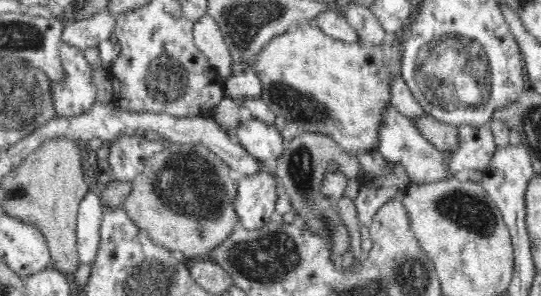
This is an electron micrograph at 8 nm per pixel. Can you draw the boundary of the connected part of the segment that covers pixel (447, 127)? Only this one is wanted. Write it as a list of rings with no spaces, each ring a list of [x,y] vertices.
[[[425,114],[412,122],[421,132],[421,135],[438,150],[450,154],[457,149],[457,124],[452,125],[451,123],[446,123],[433,115],[428,114]]]

